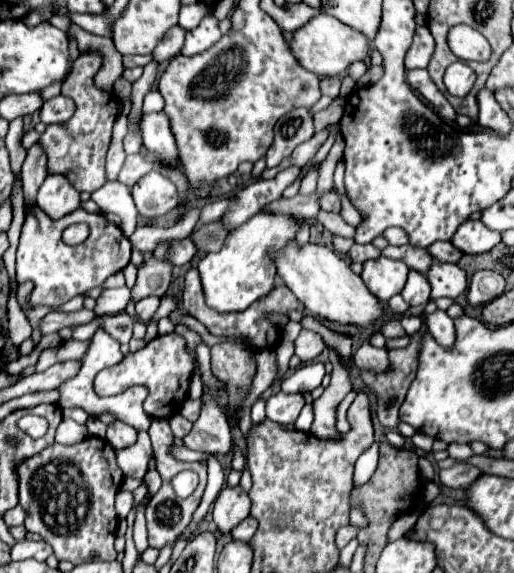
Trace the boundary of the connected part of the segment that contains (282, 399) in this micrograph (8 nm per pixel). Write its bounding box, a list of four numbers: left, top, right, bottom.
[266,392,304,424]

